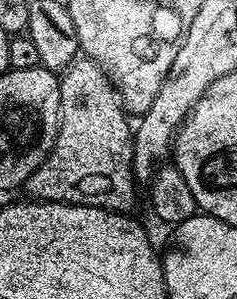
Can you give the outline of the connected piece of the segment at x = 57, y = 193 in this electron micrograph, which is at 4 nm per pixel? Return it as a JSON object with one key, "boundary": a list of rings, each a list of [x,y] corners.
{"boundary":[[[78,56],[60,75],[61,123],[57,139],[43,164],[31,172],[24,193],[38,202],[94,206],[132,211],[139,183],[133,177],[133,136],[130,119],[112,82],[95,60]]]}

